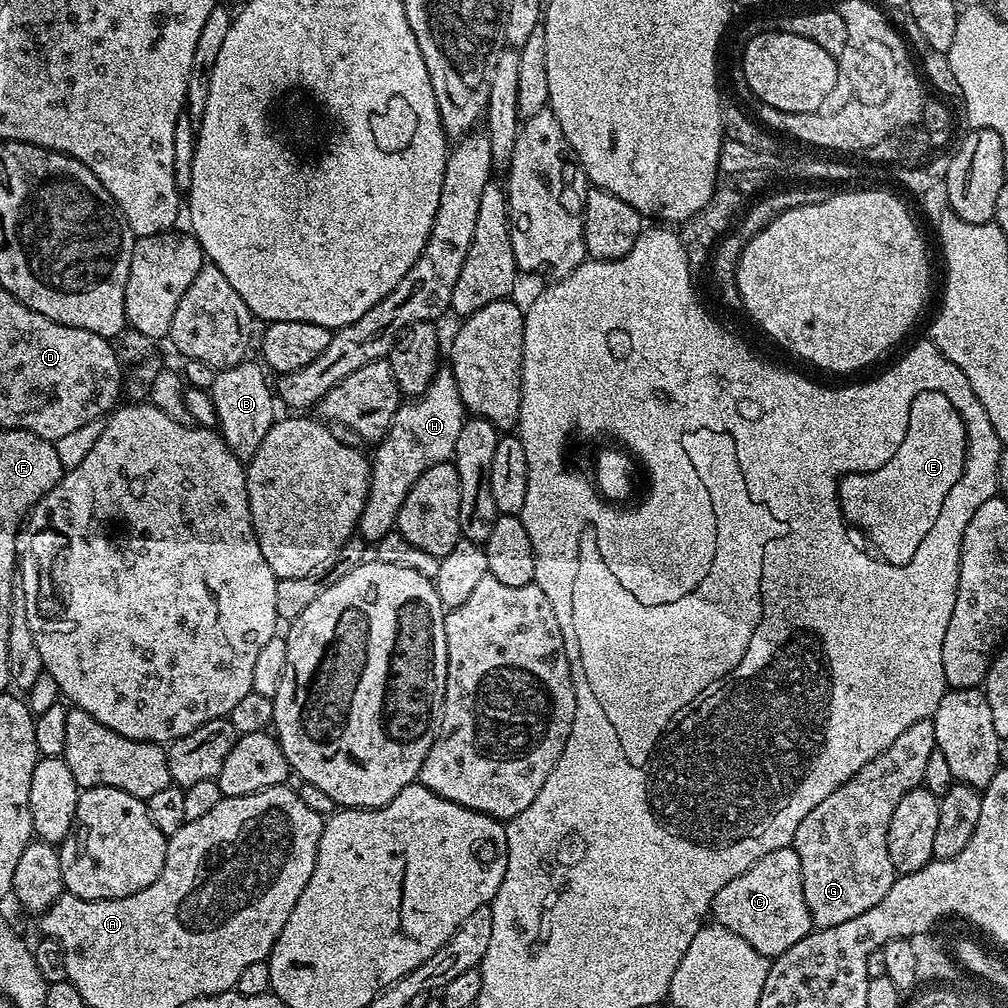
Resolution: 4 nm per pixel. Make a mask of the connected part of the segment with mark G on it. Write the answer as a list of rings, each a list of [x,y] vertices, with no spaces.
[[[931,719],[919,720],[910,726],[878,758],[866,762],[858,774],[850,777],[830,798],[818,802],[806,818],[798,825],[791,847],[798,854],[798,862],[802,862],[802,890],[806,894],[806,906],[810,910],[810,918],[817,929],[839,926],[842,922],[850,922],[850,918],[858,918],[870,906],[878,906],[882,898],[886,898],[886,890],[897,878],[897,870],[890,862],[888,849],[888,831],[890,818],[894,818],[894,806],[902,802],[902,794],[912,788],[923,785],[923,774],[930,754],[936,750],[934,726]]]

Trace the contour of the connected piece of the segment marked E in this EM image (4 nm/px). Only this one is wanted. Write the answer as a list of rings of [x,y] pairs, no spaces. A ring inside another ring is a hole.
[[[924,387],[909,401],[908,416],[912,414],[912,472],[908,480],[904,480],[904,492],[886,500],[882,506],[878,504],[848,504],[858,502],[860,496],[844,496],[848,516],[858,518],[858,522],[866,528],[865,537],[878,548],[877,553],[884,562],[890,565],[908,565],[922,544],[922,539],[932,532],[937,524],[938,515],[941,514],[942,504],[953,490],[955,482],[961,477],[965,462],[965,424],[961,420],[959,407],[950,402],[946,394],[941,391],[928,390]]]

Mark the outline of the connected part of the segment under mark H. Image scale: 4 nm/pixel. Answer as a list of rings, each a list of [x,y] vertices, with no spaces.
[[[448,366],[437,368],[435,378],[422,395],[401,403],[386,434],[375,445],[376,460],[374,456],[370,464],[366,504],[362,506],[358,525],[358,534],[365,542],[375,542],[393,531],[398,510],[402,510],[402,502],[406,502],[406,494],[410,494],[410,486],[414,486],[430,466],[447,464],[455,457],[458,434],[462,434],[465,419],[466,409],[458,394],[458,382]]]

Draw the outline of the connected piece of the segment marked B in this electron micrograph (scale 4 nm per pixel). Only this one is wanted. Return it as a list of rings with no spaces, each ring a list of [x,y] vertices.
[[[245,358],[241,364],[217,371],[210,389],[216,411],[216,428],[226,446],[241,462],[251,460],[258,446],[262,446],[262,438],[270,434],[273,424],[278,419],[274,388],[273,385],[272,388],[268,385],[269,373],[263,363],[253,360]]]

